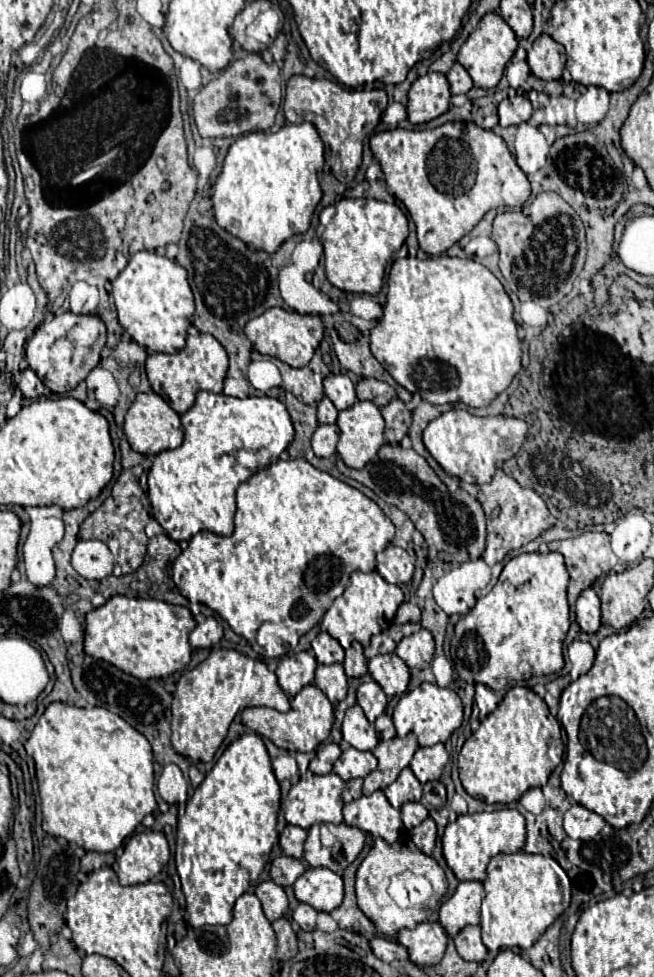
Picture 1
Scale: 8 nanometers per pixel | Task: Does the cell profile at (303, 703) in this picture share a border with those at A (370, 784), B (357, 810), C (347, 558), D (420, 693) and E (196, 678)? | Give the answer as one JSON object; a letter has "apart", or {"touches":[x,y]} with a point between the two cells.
{"A":"apart","B":"apart","C":"apart","D":"apart","E":{"touches":[267,707]}}

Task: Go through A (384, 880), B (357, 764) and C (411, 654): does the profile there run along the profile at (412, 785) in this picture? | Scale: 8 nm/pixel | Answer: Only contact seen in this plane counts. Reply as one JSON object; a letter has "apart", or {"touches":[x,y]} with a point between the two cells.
{"A":"apart","B":"apart","C":"apart"}

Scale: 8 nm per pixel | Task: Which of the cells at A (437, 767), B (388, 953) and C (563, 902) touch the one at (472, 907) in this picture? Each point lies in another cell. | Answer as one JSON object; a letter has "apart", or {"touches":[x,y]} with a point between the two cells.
{"A":"apart","B":"apart","C":{"touches":[481,902]}}

